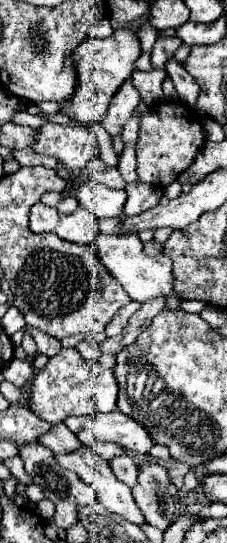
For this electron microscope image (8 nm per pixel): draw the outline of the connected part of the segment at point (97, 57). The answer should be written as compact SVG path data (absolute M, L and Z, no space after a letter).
M117 28L109 38L87 38L81 42L77 52L73 54L75 70L77 70L77 90L71 100L61 104L61 112L73 120L99 124L109 108L113 94L121 88L125 80L131 78L135 70L135 62L141 56L141 46L135 30Z

